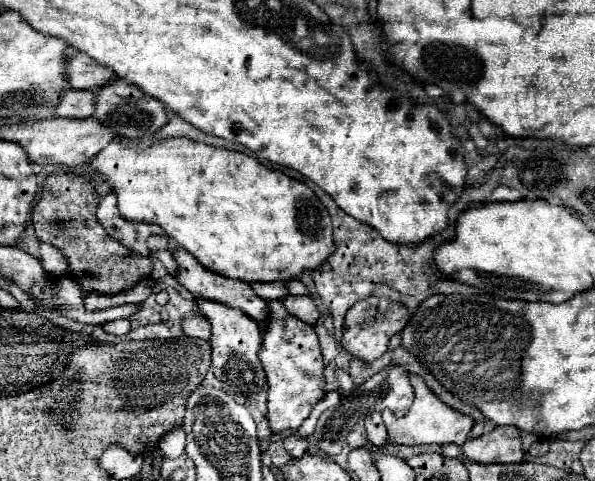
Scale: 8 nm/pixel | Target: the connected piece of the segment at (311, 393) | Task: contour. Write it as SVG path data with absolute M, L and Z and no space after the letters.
M278 300L270 302L270 322L264 330L260 362L268 380L268 422L274 434L296 430L310 416L312 408L326 396L324 392L324 362L318 336L312 326L288 314Z

